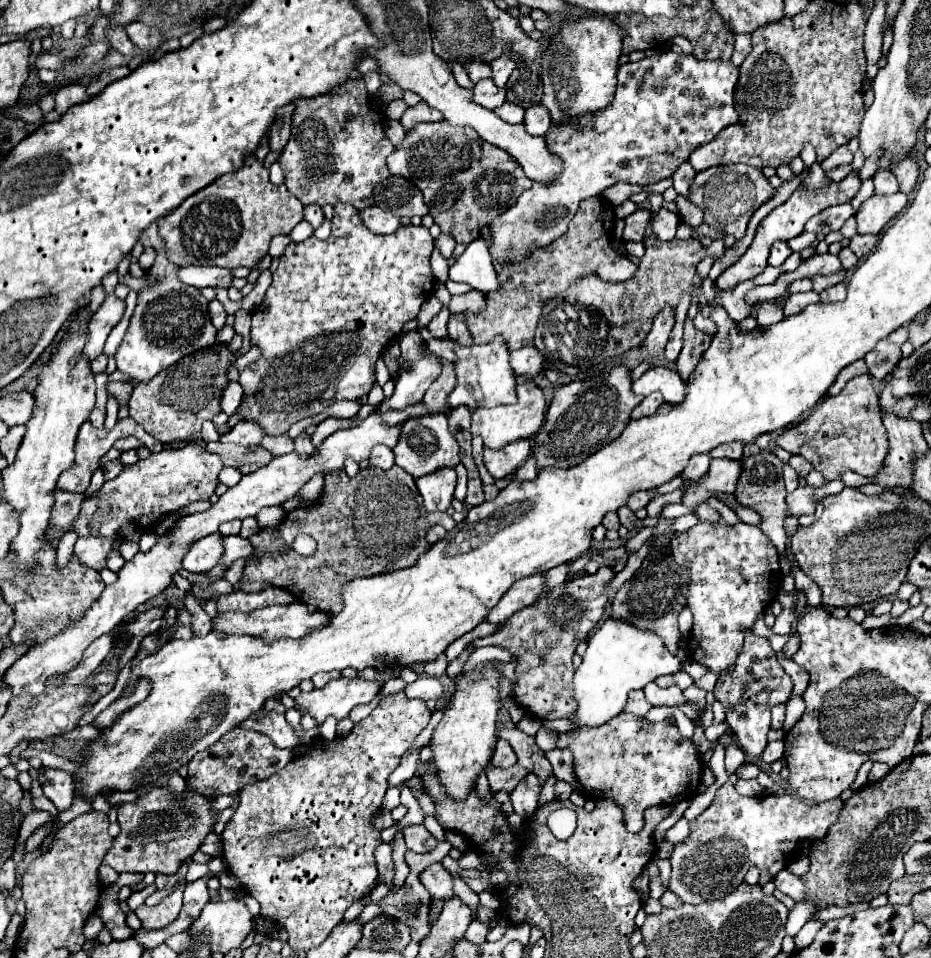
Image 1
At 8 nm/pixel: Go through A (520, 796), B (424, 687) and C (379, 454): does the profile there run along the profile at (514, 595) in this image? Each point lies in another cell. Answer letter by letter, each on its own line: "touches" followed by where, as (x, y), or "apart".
A: apart
B: apart
C: apart

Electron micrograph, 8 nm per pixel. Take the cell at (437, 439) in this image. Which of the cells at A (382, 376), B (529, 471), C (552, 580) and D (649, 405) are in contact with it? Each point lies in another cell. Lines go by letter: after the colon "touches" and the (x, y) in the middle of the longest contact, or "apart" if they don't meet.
A: apart
B: apart
C: apart
D: apart

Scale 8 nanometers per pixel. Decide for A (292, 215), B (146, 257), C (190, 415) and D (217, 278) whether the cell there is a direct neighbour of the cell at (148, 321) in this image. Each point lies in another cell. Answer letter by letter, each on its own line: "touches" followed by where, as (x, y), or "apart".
A: touches (163, 247)
B: touches (155, 257)
C: touches (176, 362)
D: touches (183, 281)

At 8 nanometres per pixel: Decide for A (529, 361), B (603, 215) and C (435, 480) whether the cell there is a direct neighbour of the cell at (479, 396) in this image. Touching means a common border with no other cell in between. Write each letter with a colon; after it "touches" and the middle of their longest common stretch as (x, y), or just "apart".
A: touches (510, 363)
B: touches (494, 338)
C: apart

